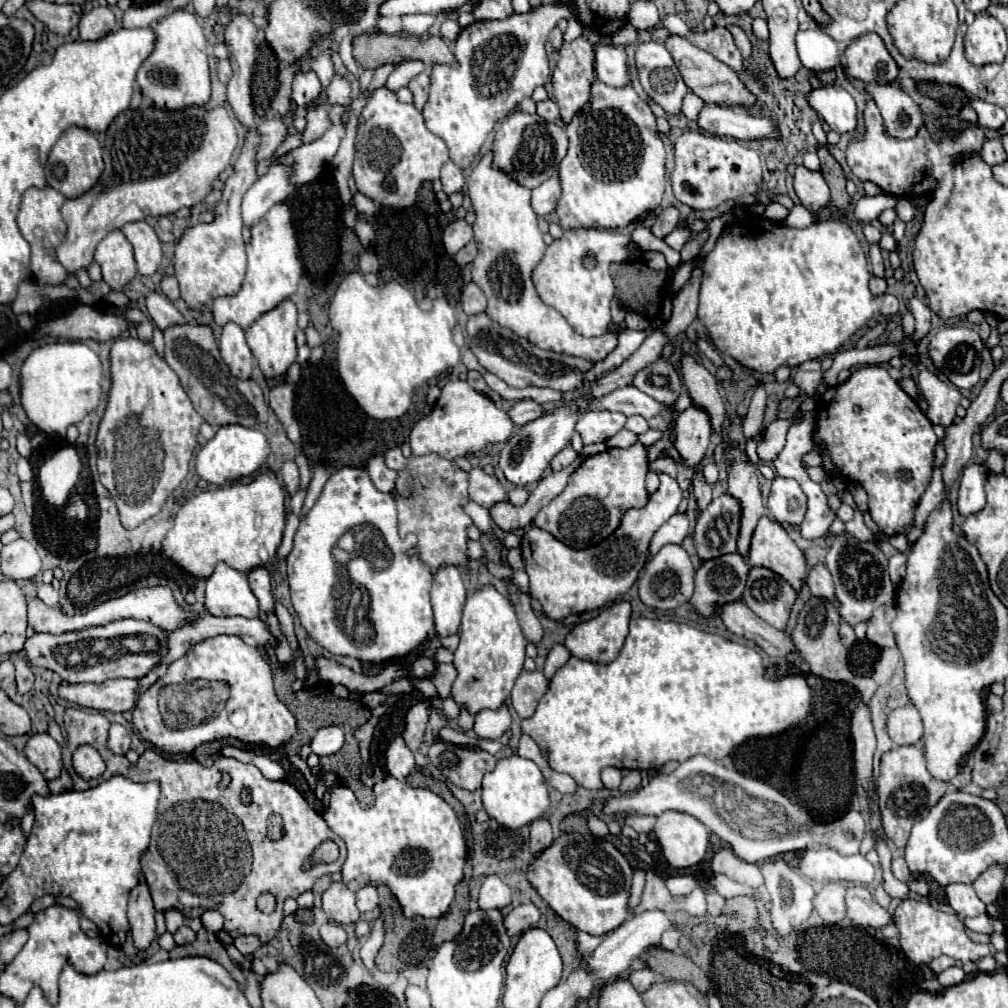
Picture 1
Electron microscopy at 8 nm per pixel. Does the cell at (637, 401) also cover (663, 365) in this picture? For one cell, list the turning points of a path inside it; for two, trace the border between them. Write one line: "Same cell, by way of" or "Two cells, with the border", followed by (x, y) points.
Two cells, with the border (631, 385), (638, 388), (641, 392), (648, 394), (651, 398), (662, 402), (665, 406)

